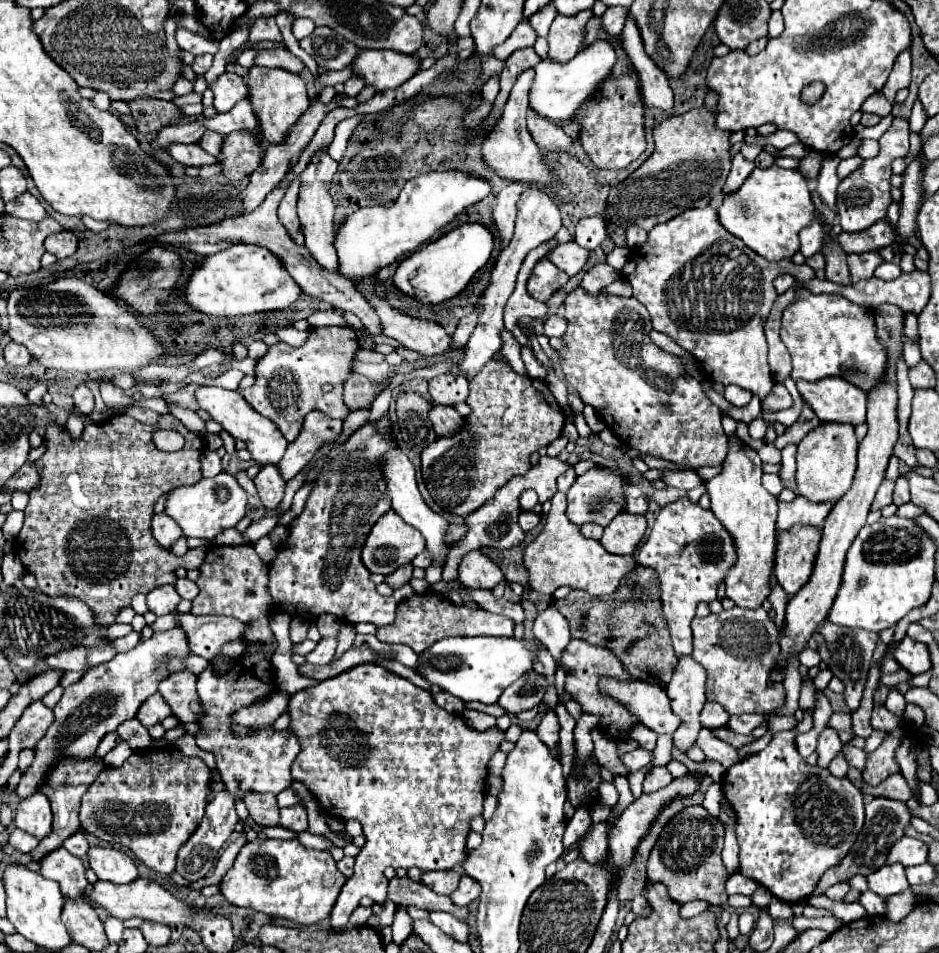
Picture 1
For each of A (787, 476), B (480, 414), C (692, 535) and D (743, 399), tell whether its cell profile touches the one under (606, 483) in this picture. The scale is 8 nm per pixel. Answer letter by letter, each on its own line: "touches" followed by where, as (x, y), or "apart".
A: apart
B: apart
C: apart
D: apart

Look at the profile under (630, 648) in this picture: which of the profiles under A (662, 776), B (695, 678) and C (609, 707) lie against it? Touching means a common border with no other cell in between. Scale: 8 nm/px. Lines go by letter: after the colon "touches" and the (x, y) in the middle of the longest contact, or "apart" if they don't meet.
A: apart
B: touches (672, 672)
C: touches (610, 651)

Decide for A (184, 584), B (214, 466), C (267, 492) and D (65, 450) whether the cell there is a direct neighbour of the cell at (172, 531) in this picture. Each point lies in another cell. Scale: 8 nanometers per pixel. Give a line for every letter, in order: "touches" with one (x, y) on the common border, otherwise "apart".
A: apart
B: apart
C: apart
D: touches (154, 536)

